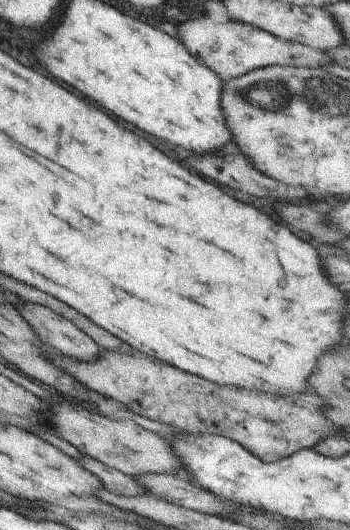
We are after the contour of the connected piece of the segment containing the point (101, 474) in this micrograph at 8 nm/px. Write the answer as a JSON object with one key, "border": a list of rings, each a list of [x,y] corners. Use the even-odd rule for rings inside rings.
{"border":[[[83,455],[74,462],[78,466],[85,468],[86,472],[90,472],[92,476],[98,478],[101,486],[112,494],[124,496],[146,495],[146,488],[142,488],[132,476],[124,474],[115,468],[110,468],[98,462],[98,460]]]}

